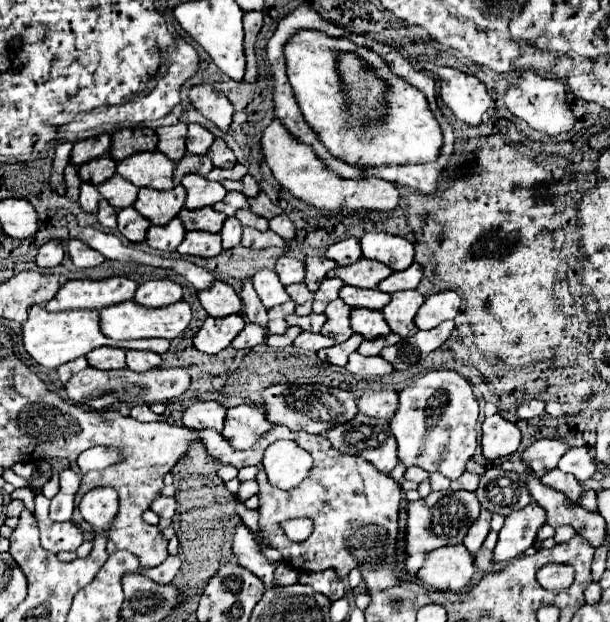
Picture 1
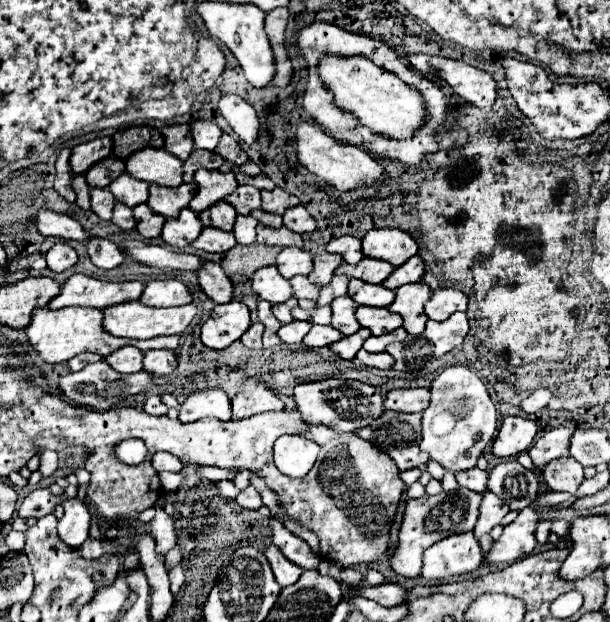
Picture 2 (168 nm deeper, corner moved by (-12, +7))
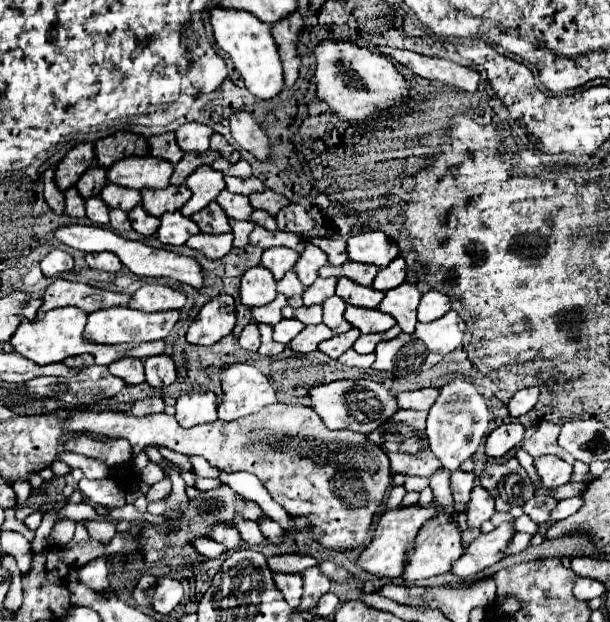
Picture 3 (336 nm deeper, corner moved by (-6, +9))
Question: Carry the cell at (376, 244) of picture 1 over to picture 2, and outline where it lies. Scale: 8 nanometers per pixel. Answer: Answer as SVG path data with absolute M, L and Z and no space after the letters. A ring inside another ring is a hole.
M382 228L382 230L370 230L362 238L362 250L368 258L386 260L392 266L402 266L412 256L418 254L416 240L404 232L394 228Z

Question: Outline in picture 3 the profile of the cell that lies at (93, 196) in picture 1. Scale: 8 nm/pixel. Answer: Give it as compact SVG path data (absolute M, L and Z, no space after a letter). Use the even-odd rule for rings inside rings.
M100 196L86 200L86 216L94 224L108 224L108 206L102 202Z

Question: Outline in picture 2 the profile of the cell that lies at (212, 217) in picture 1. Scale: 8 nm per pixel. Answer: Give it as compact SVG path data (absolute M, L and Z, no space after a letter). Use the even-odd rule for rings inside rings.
M220 200L214 206L210 206L208 210L200 212L198 216L200 216L204 226L212 226L212 228L220 228L220 230L232 230L236 210L232 206L228 206L224 200Z

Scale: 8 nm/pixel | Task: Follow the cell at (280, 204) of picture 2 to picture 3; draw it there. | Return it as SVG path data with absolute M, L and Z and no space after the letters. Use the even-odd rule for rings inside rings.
M264 190L264 192L260 192L260 194L250 194L248 196L248 200L250 200L250 204L252 204L252 208L260 208L260 210L266 210L268 214L276 214L282 206L286 206L286 204L290 204L290 200L286 198L286 196L282 196L282 194L276 194L276 192L272 192L272 190Z

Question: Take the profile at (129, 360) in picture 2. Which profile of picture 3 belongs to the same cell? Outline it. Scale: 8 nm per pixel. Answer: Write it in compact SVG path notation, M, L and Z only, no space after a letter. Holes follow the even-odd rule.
M122 358L118 362L112 362L110 374L116 378L122 378L128 386L136 386L144 382L144 364L138 358Z

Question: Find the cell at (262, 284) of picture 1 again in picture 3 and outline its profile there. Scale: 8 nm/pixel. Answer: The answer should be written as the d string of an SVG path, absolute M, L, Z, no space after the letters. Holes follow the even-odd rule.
M256 266L242 274L240 278L240 302L248 308L266 306L276 298L276 280L270 270Z

